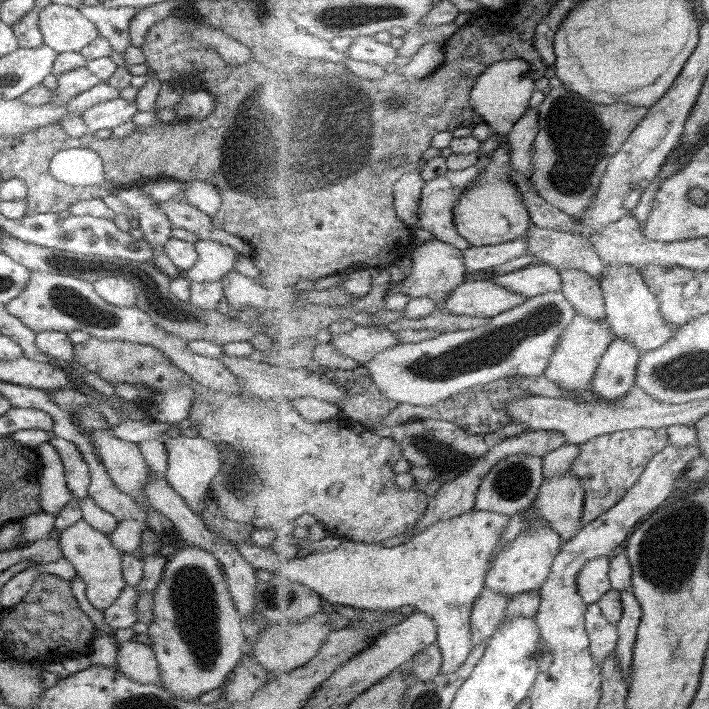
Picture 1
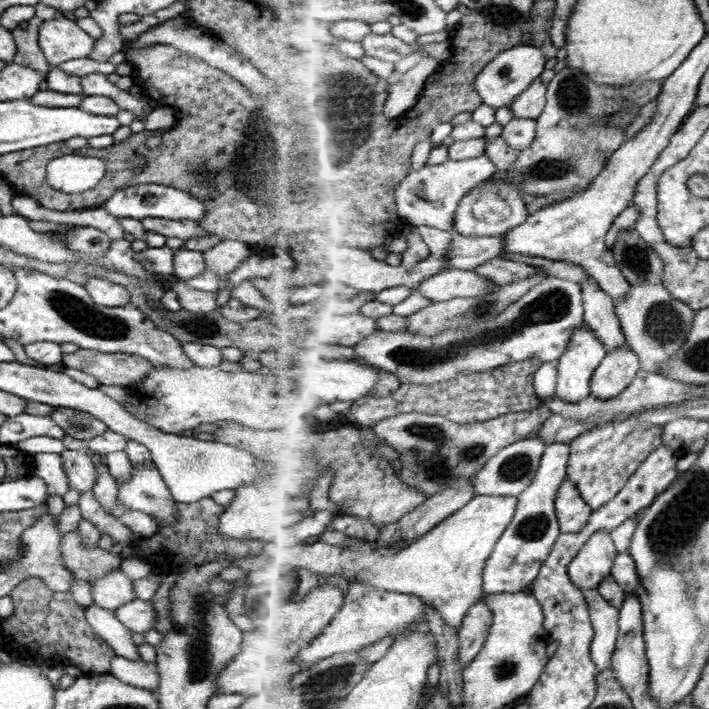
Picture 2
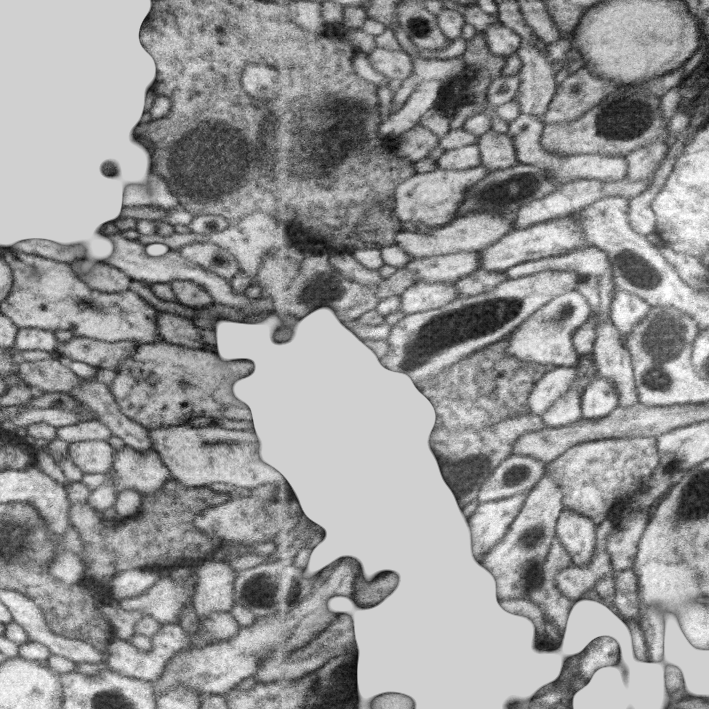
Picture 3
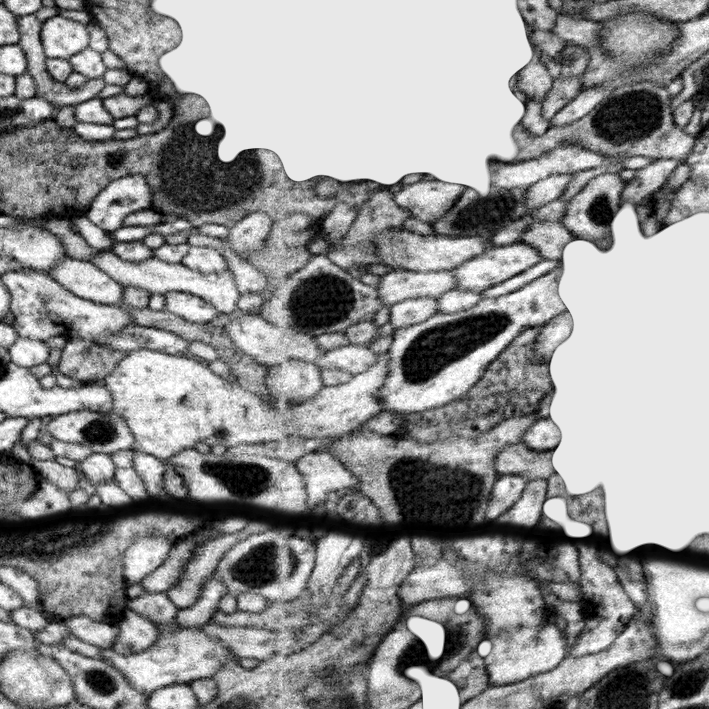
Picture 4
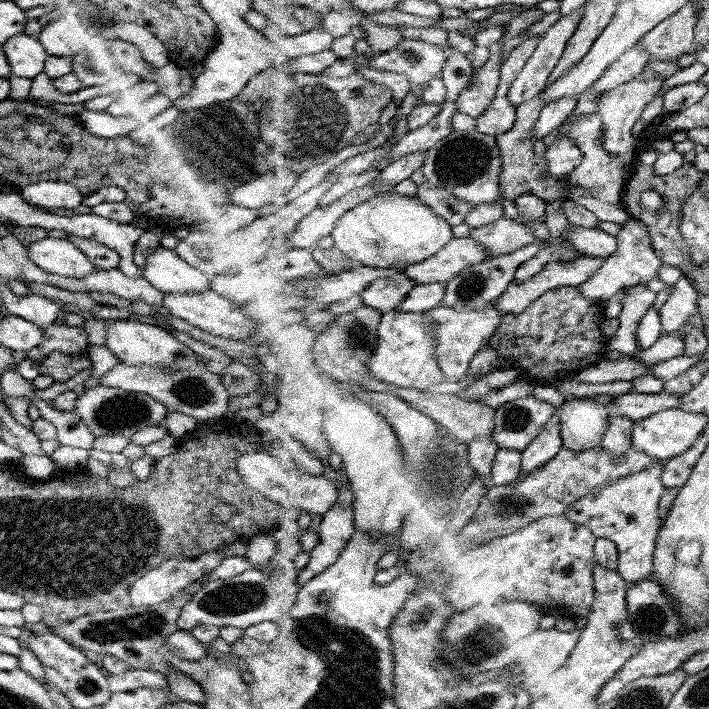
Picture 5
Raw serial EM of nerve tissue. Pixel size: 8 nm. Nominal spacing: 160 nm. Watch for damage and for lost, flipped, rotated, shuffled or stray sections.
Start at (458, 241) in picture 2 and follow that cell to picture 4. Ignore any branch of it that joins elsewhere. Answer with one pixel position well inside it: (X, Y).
(396, 286)

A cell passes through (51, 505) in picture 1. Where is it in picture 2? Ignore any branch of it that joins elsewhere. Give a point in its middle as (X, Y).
(48, 467)

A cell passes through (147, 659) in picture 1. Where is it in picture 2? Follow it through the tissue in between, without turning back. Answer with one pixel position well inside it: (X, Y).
(103, 623)

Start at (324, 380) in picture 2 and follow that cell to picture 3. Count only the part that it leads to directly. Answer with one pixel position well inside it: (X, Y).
(423, 344)

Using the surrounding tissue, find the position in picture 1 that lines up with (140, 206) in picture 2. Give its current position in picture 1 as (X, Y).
(141, 196)

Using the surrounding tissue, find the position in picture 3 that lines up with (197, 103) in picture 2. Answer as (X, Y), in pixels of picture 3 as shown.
(198, 93)

